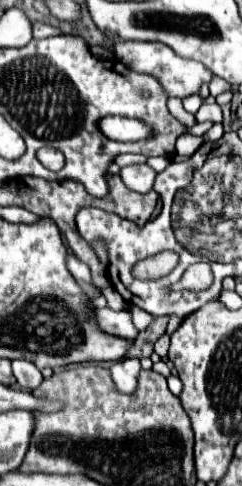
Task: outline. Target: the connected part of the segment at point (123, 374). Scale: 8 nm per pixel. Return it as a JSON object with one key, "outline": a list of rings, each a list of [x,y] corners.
{"outline":[[[122,358],[110,367],[112,382],[120,394],[134,394],[138,388],[138,374],[140,374],[140,360],[136,358]]]}

